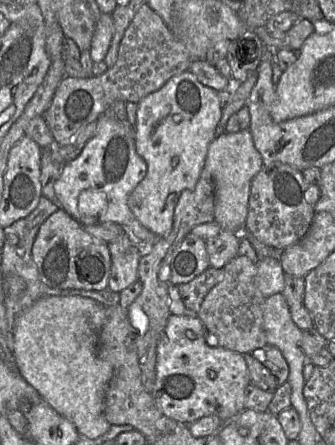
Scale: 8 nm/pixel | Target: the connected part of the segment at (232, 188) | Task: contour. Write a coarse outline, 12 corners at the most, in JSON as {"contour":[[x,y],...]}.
{"contour":[[249,129],[209,145],[215,222],[246,229],[251,182],[263,168]]}

